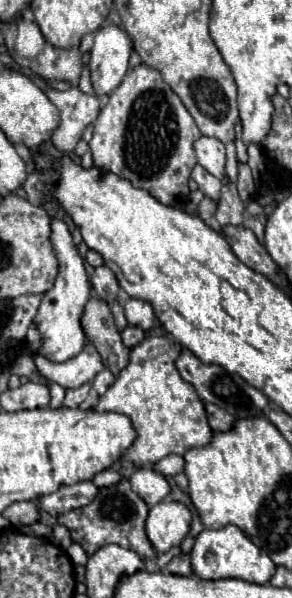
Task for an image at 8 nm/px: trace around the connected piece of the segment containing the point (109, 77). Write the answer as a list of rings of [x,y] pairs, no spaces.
[[[118,25],[96,31],[90,51],[90,79],[96,95],[110,95],[128,73],[128,59],[134,49],[132,37]]]

